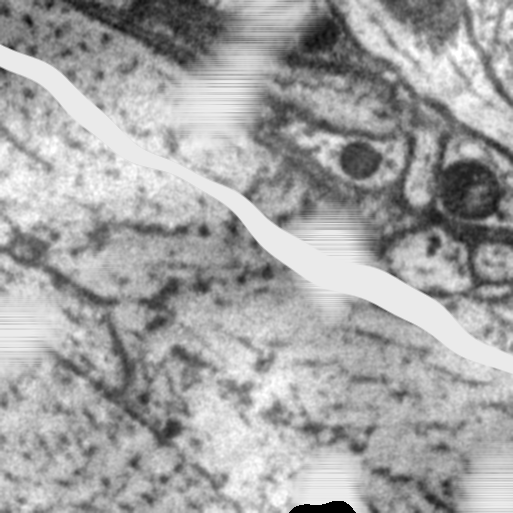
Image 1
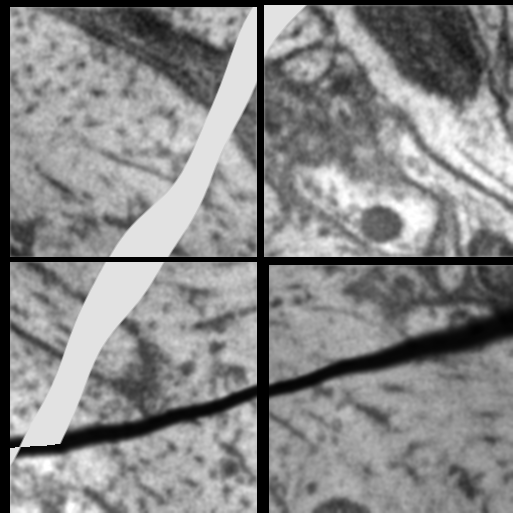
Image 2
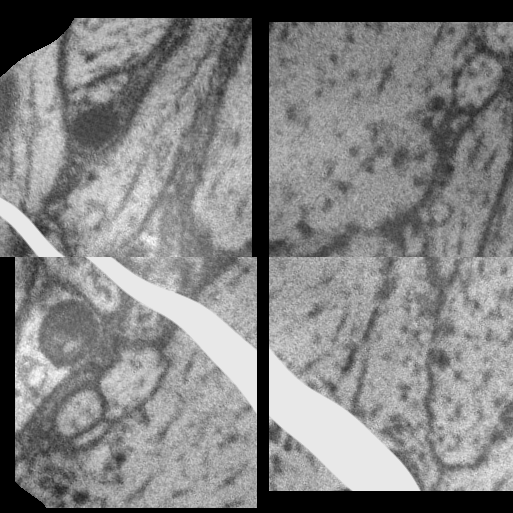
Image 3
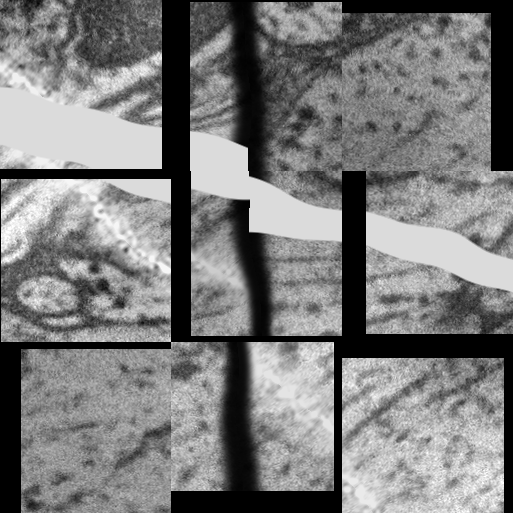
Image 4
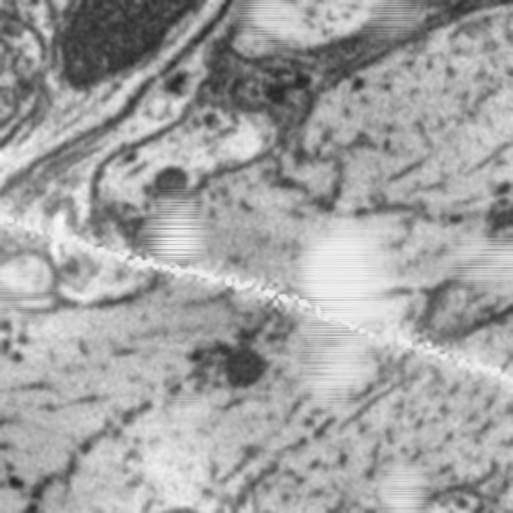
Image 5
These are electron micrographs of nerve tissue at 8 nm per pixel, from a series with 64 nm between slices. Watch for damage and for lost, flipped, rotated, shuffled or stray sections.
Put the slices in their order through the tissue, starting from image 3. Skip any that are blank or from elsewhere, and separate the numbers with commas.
3, 1, 2, 5, 4

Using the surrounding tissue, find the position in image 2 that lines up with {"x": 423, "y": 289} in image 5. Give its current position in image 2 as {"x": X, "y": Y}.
{"x": 130, "y": 323}

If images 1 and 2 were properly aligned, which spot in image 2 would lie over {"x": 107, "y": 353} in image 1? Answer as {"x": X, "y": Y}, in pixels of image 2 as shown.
{"x": 147, "y": 374}

